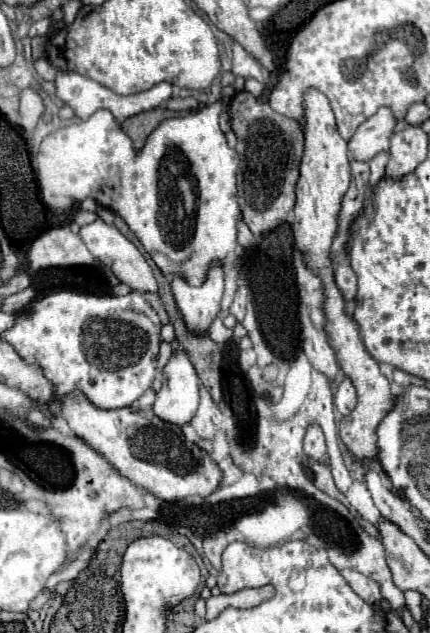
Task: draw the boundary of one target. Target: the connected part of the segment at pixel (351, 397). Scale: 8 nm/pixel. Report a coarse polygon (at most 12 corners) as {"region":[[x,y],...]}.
{"region":[[344,379],[334,393],[340,415],[350,415],[356,407],[356,391]]}

